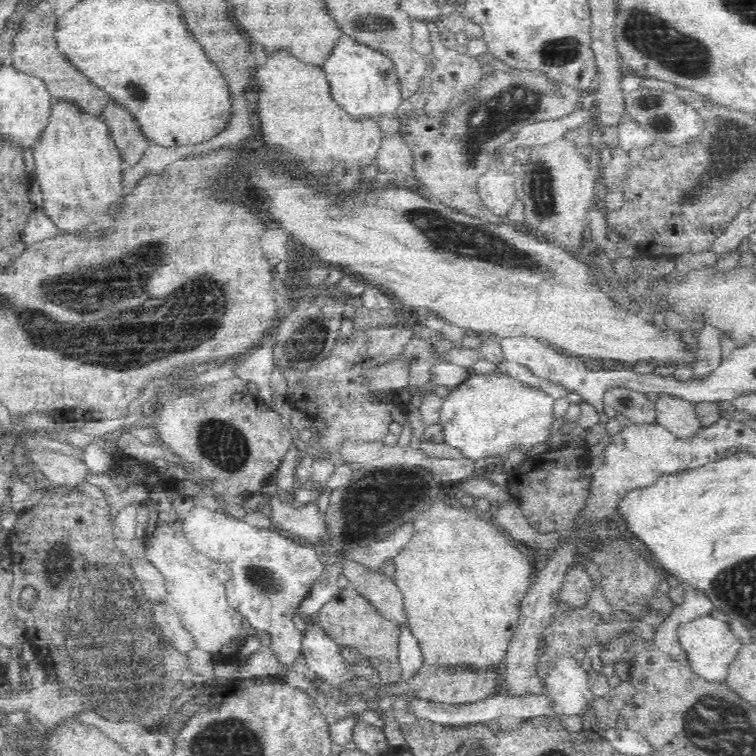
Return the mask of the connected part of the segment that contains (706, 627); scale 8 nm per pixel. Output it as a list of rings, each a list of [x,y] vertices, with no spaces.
[[[711,615],[699,616],[692,622],[678,624],[678,636],[682,649],[687,653],[687,660],[691,669],[702,678],[710,682],[723,682],[726,680],[728,668],[738,657],[742,646],[739,638],[731,631],[728,622],[712,618]]]

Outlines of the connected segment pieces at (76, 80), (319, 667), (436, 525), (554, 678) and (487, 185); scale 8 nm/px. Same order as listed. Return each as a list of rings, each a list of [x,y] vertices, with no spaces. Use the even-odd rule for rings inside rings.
[[[28,12],[24,16],[22,28],[14,38],[14,54],[10,54],[14,58],[14,66],[16,66],[16,70],[22,70],[22,72],[28,72],[28,74],[42,78],[48,84],[48,90],[56,100],[72,100],[82,110],[86,110],[88,114],[102,114],[102,110],[106,108],[106,102],[110,102],[110,96],[102,88],[92,84],[58,50],[58,46],[56,46],[56,22],[58,22],[58,16],[50,14],[50,12],[46,12],[46,14]]]
[[[317,622],[307,624],[302,638],[301,653],[309,670],[315,672],[322,682],[334,686],[355,680],[340,654],[341,648]]]
[[[448,491],[414,520],[414,534],[393,558],[395,584],[402,590],[411,633],[417,638],[426,665],[469,664],[477,670],[502,666],[516,624],[522,598],[534,579],[537,561],[517,545],[488,515],[448,506]]]
[[[558,656],[545,676],[545,688],[558,714],[583,714],[592,702],[588,675],[574,656]]]
[[[490,168],[480,176],[477,182],[477,191],[483,203],[492,212],[503,219],[512,210],[516,202],[514,192],[514,176],[512,172],[499,171],[497,168]]]

